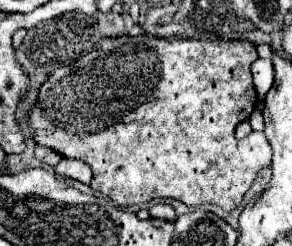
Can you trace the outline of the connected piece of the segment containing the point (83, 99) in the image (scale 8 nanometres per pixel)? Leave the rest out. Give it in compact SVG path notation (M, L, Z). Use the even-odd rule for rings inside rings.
M148 35L104 37L94 51L70 65L62 65L42 85L36 109L30 113L32 137L38 145L46 145L62 157L88 163L92 167L90 187L122 207L172 197L190 207L212 203L230 213L272 161L272 149L264 135L256 147L234 137L238 123L246 121L258 103L250 73L256 59L256 45L250 41L202 43Z

